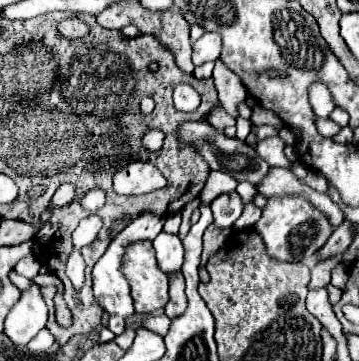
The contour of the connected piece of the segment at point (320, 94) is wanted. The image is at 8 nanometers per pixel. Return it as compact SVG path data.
M315 83L313 85L313 95L309 93L309 101L311 101L313 113L317 117L329 117L329 113L335 109L331 91L327 87L323 87L323 83Z

